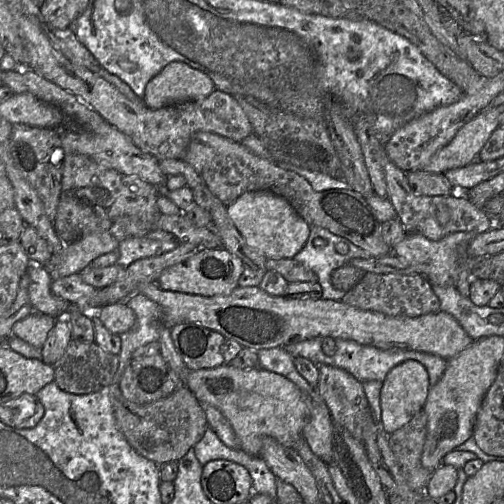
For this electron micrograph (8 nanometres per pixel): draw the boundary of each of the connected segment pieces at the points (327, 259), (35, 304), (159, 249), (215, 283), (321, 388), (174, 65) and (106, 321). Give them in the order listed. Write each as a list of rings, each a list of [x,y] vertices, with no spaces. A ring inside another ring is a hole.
[[[310,226],[310,234],[305,246],[294,256],[294,260],[311,269],[318,277],[317,282],[322,286],[322,299],[341,301],[345,292],[336,289],[331,281],[332,273],[354,258],[369,259],[372,256],[366,250],[356,246],[350,240],[338,236],[329,230]],[[315,238],[327,241],[324,247],[316,247]],[[343,243],[348,247],[346,254],[340,254],[335,249],[336,244]]]
[[[29,260],[26,274],[29,277],[28,295],[34,312],[53,317],[65,316],[71,304],[52,293],[50,285],[53,278],[44,266]]]
[[[146,236],[128,237],[119,242],[118,260],[116,264],[127,267],[131,263],[143,258],[159,256],[174,249],[178,245],[177,239],[174,241],[152,240]]]
[[[218,247],[199,251],[188,259],[166,268],[155,283],[166,291],[212,297],[231,293],[238,286],[243,270],[244,265],[240,258]]]
[[[319,365],[319,381],[316,386],[318,394],[326,403],[334,425],[347,430],[355,439],[363,441],[363,431],[373,415],[364,393],[363,382],[357,380],[347,371],[330,365]]]
[[[174,61],[147,83],[142,99],[149,108],[158,109],[204,98],[214,90],[214,82],[207,74]]]
[[[118,302],[106,304],[101,308],[86,309],[81,313],[91,319],[97,317],[109,332],[119,336],[135,324],[134,312],[127,305]]]

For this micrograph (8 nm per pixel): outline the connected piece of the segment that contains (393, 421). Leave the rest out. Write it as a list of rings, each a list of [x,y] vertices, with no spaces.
[[[404,362],[390,371],[381,390],[382,425],[388,435],[423,410],[430,388],[428,372],[419,362]]]

